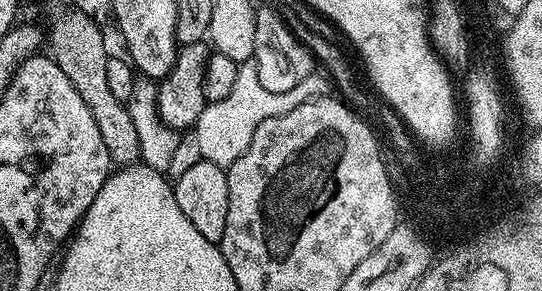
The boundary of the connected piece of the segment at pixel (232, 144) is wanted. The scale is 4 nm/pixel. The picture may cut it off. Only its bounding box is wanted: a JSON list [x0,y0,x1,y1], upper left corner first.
[194,61,329,169]

